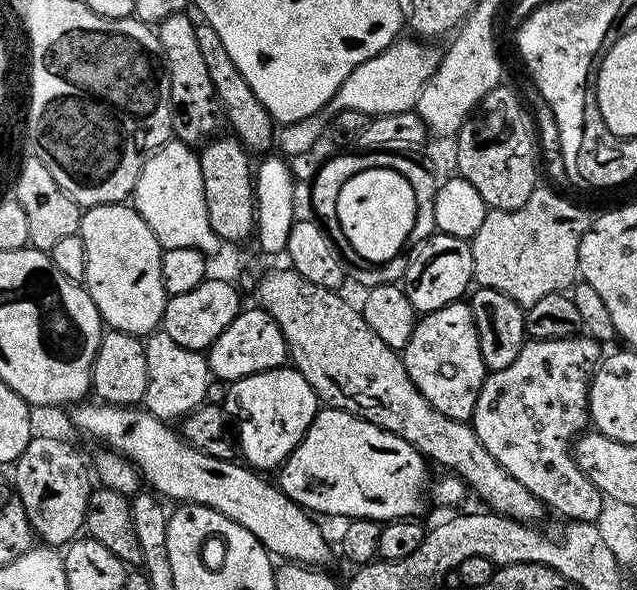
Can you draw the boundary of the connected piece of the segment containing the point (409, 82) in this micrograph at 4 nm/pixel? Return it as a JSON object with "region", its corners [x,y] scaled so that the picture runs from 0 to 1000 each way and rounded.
{"region":[[[625,66],[595,93],[576,100],[576,107],[564,107],[564,114],[557,114],[557,120],[551,120],[551,127],[545,127],[545,134],[538,134],[526,154],[521,183],[564,188],[575,195],[644,190],[677,127],[683,127],[694,93],[691,81],[684,83],[667,71],[672,68],[648,68],[655,69]]]}

